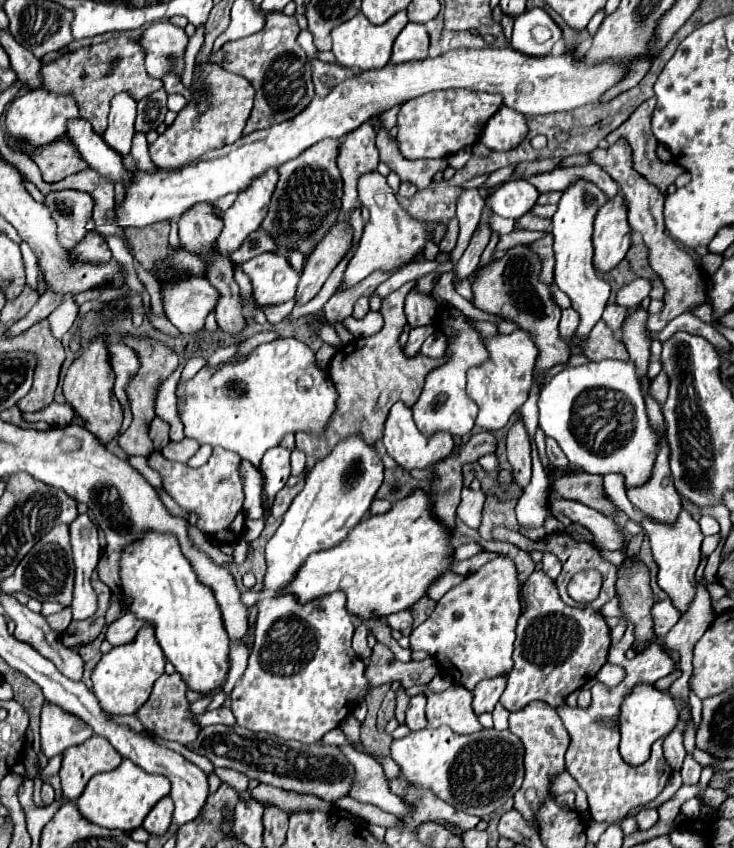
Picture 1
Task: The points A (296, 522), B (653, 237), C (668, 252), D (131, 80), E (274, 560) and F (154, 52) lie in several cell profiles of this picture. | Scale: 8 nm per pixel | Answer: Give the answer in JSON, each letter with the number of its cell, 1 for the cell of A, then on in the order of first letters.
{"A":1,"B":2,"C":2,"D":3,"E":1,"F":4}

